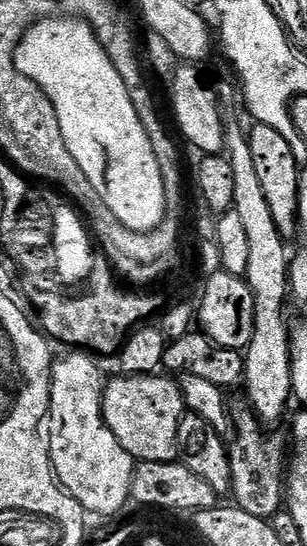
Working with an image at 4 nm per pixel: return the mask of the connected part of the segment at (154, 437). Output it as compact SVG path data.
M151 374L109 377L100 400L110 432L137 462L175 462L178 455L178 424L186 412L177 381Z

